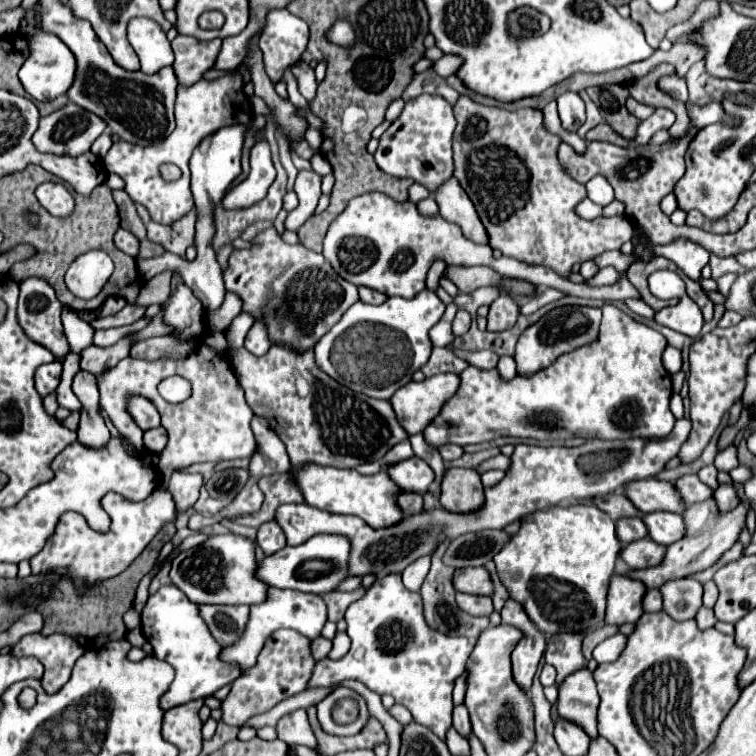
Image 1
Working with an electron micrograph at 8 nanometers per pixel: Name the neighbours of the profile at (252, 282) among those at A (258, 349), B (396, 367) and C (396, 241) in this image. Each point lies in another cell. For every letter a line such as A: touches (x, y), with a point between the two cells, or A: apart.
A: touches (266, 330)
B: touches (335, 323)
C: touches (336, 271)

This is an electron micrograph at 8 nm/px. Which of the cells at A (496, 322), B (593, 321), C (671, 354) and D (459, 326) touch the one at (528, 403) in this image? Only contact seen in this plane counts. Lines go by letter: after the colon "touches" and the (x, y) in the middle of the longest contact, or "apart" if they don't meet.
A: apart
B: touches (567, 351)
C: touches (663, 363)
D: apart

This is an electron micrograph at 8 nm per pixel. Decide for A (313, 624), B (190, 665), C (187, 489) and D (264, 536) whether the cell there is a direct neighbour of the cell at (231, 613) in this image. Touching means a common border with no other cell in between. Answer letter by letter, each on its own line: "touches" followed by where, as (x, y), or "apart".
A: touches (242, 632)
B: touches (208, 627)
C: apart
D: apart

